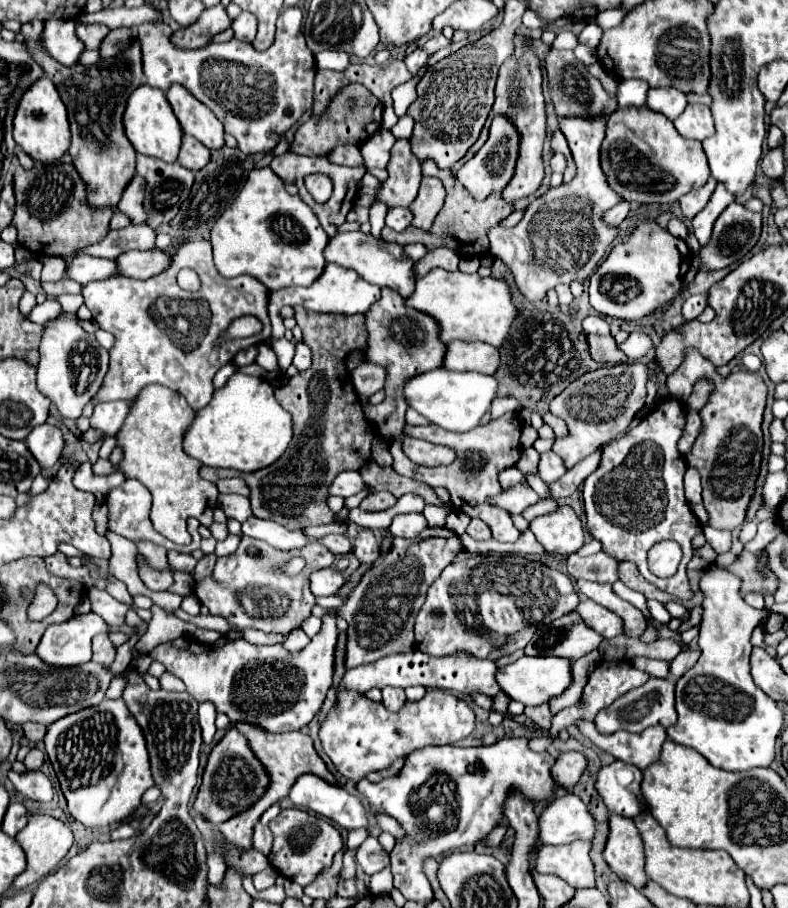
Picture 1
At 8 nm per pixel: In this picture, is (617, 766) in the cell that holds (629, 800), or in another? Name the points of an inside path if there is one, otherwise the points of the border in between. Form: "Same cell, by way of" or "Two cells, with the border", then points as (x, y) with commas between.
Same cell, by way of (616, 788), (611, 775)

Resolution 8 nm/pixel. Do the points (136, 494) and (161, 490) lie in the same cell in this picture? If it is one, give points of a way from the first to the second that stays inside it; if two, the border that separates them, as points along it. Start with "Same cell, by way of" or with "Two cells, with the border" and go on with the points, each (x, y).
Two cells, with the border (127, 478), (138, 480), (150, 491), (151, 509), (149, 516), (154, 529), (160, 535), (166, 537), (166, 539), (177, 543)

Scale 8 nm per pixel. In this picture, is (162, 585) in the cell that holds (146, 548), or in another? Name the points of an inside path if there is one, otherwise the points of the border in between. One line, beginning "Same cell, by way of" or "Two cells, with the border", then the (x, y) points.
Two cells, with the border (140, 555), (145, 559), (145, 562), (154, 569), (160, 571), (171, 570)

